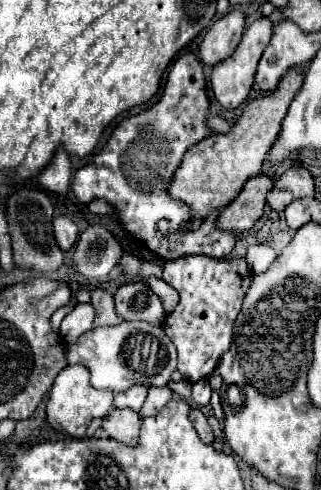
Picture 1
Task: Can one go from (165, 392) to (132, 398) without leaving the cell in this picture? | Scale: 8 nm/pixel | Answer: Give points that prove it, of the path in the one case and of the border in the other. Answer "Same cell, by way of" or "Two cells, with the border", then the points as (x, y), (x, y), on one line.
Two cells, with the border (140, 412), (141, 407), (143, 406), (145, 399), (147, 398), (148, 388)

